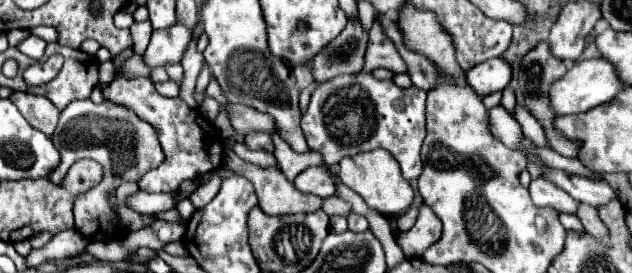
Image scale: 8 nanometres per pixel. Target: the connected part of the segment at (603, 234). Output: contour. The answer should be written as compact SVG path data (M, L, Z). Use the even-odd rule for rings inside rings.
M579 204L577 216L579 216L583 228L585 228L589 234L593 234L597 240L607 242L607 228L601 224L599 214L597 214L595 208L589 208L589 204Z

